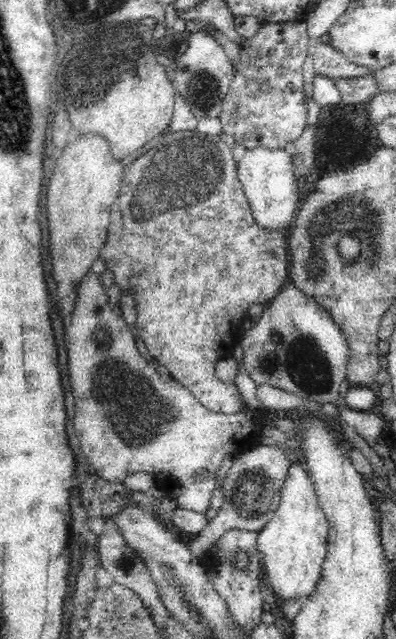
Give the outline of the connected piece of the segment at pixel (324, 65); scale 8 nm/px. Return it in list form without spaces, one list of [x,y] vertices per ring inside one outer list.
[[[311,40],[308,45],[309,57],[313,59],[314,71],[317,74],[329,75],[329,78],[353,79],[353,77],[365,77],[374,75],[374,71],[367,67],[350,63],[330,44],[323,44],[318,40]]]

